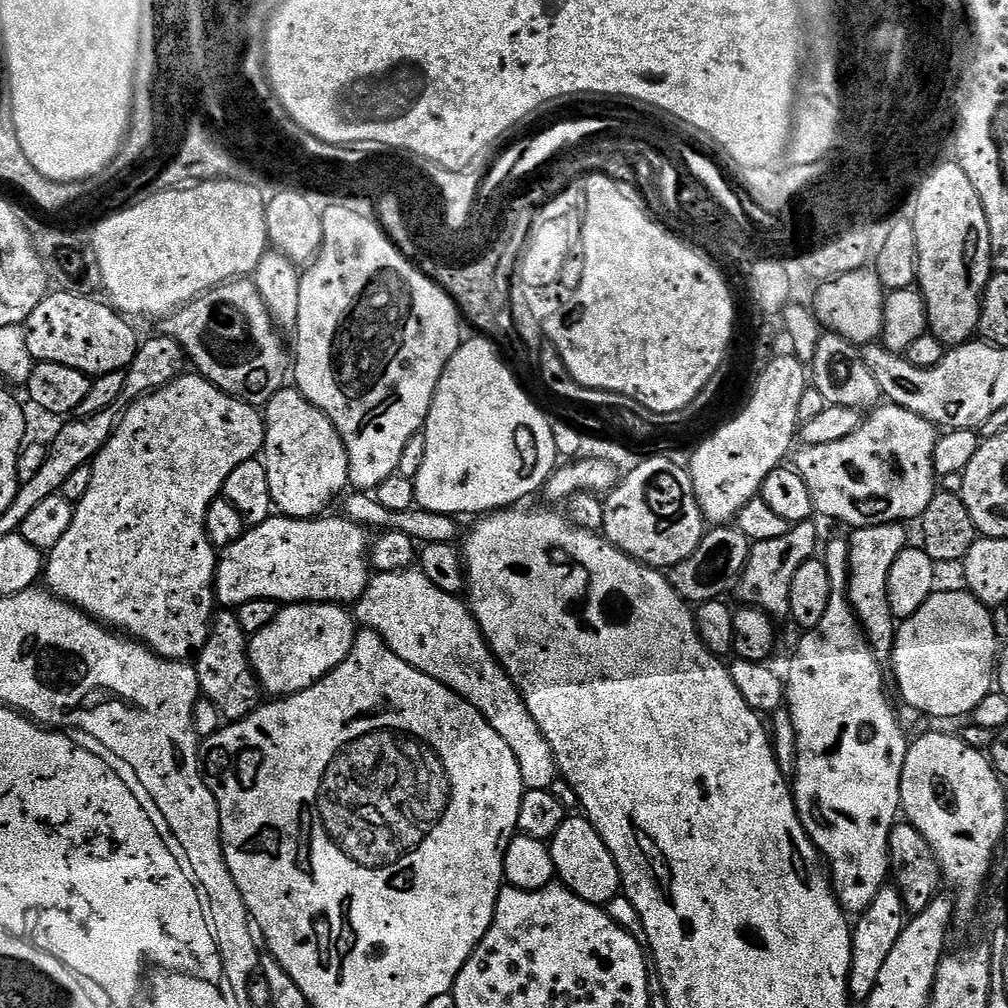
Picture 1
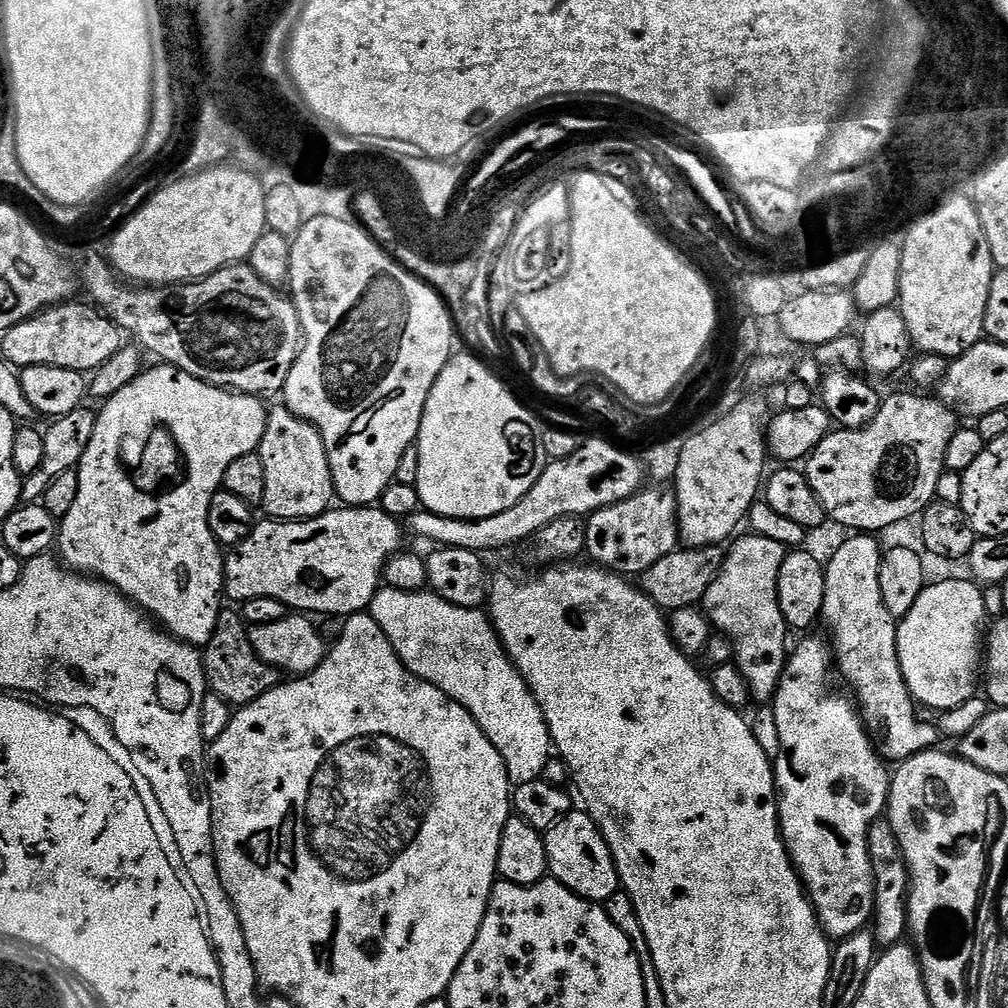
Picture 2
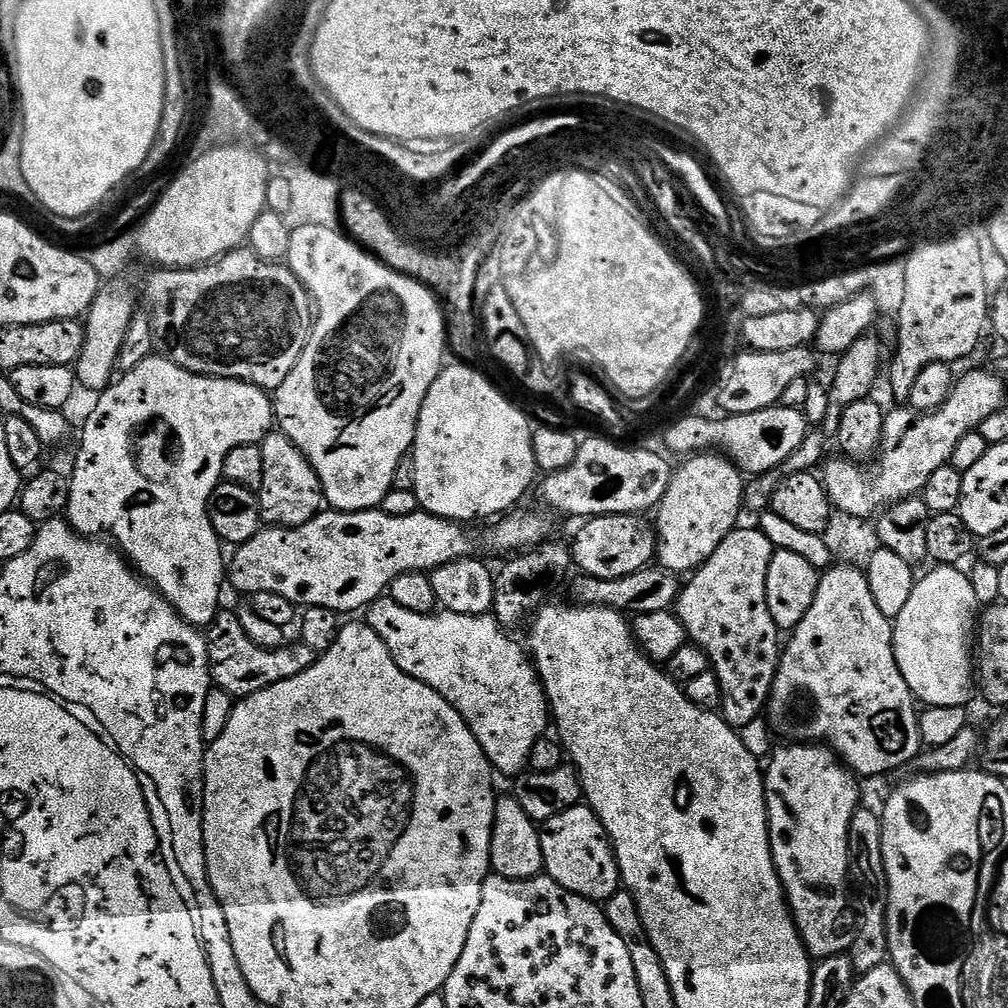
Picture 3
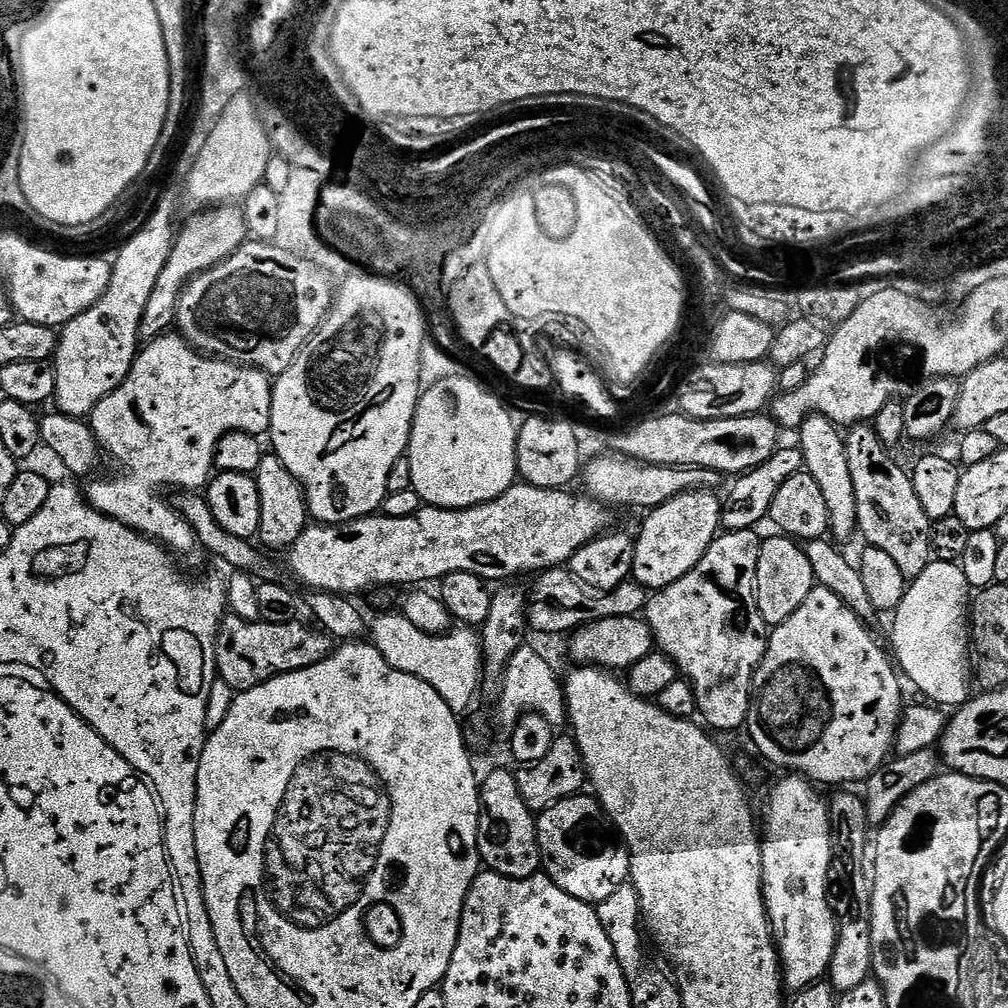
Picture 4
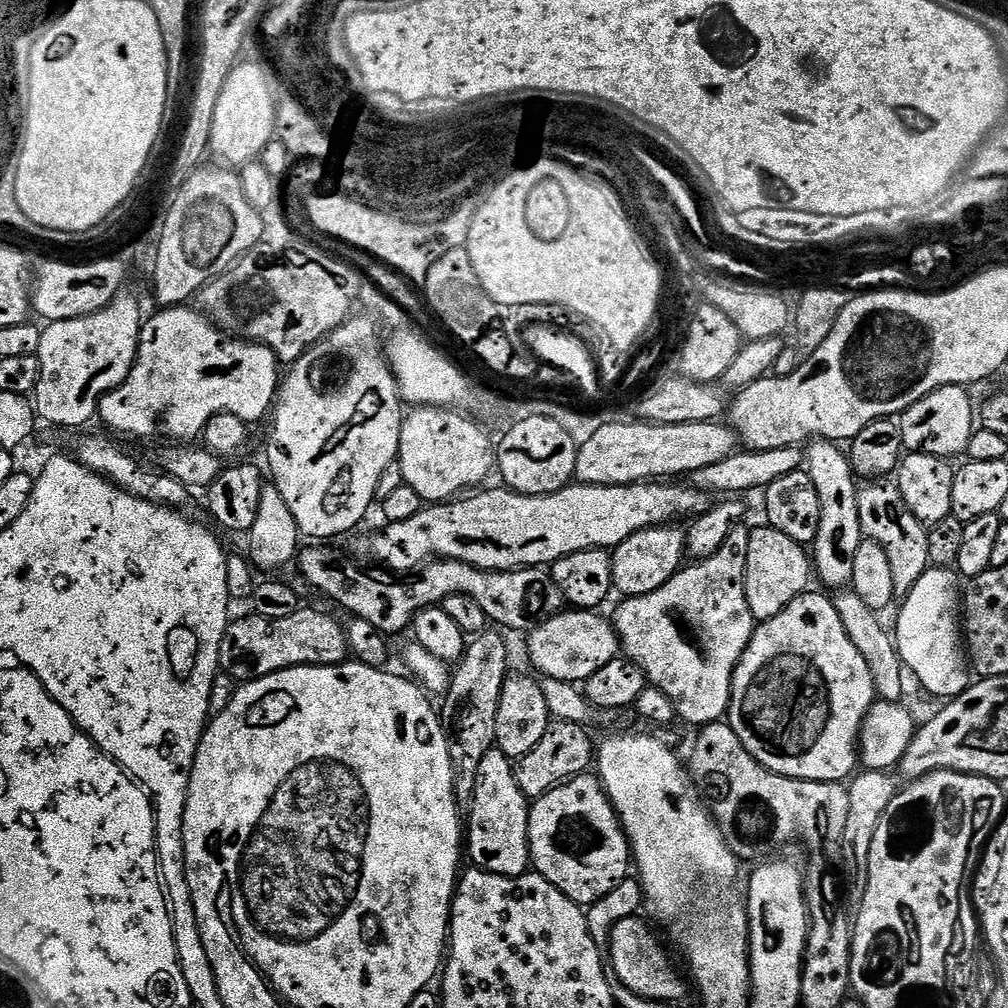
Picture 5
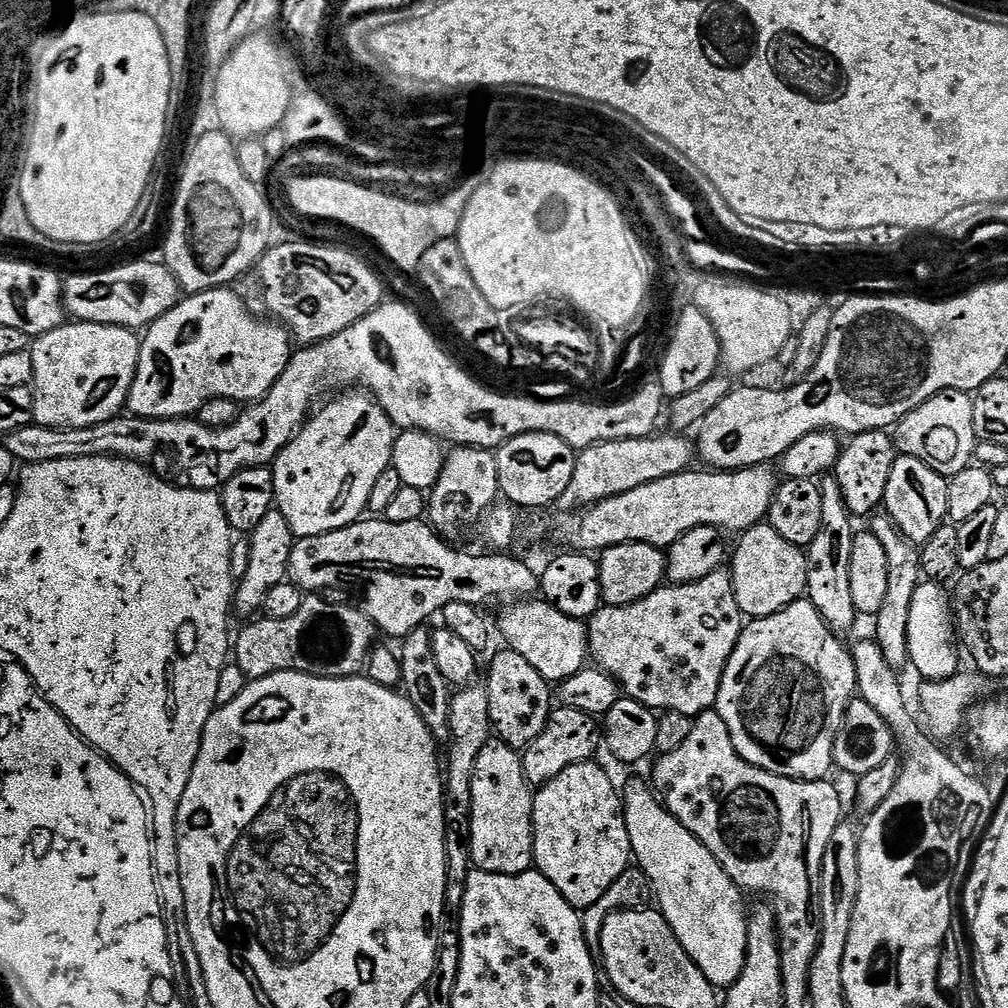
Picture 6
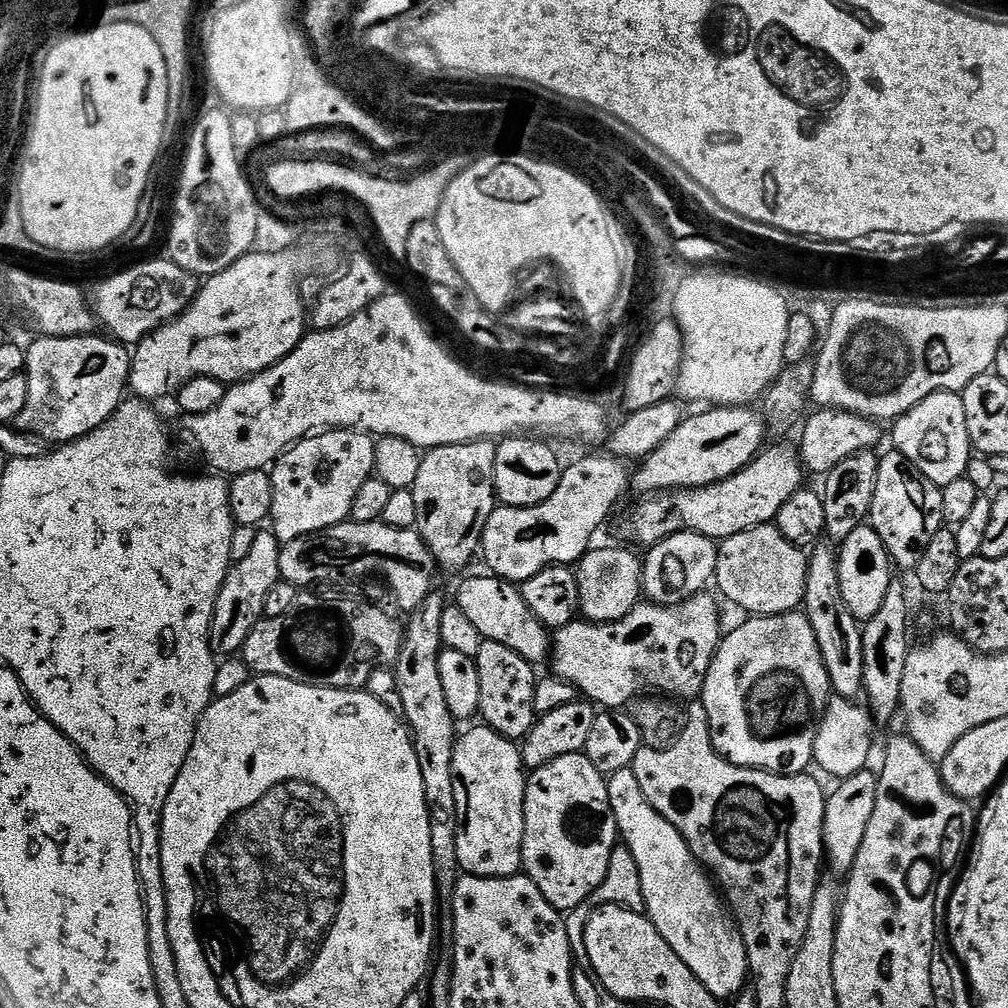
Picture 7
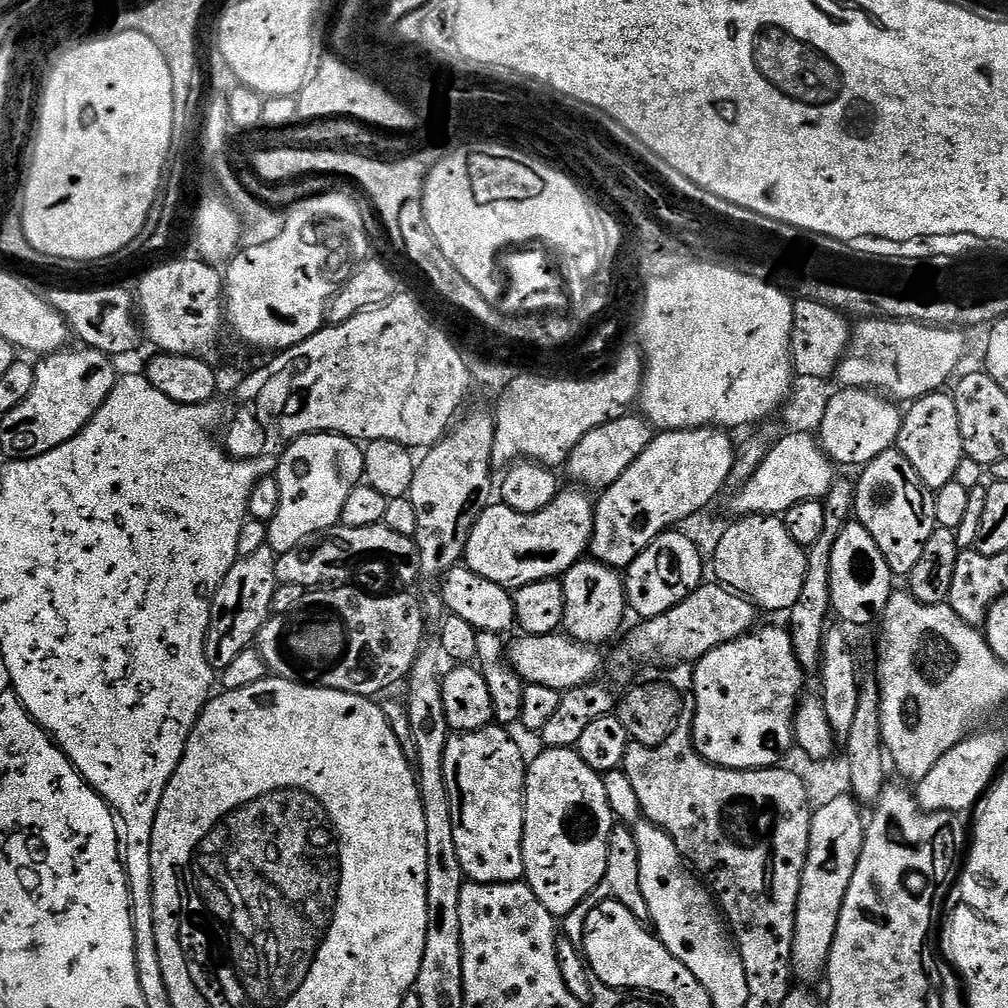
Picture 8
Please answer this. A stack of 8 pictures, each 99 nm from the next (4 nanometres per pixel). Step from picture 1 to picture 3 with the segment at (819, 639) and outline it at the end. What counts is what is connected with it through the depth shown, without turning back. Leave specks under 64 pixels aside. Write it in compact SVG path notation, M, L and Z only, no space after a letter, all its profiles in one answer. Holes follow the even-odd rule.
M816 742L783 746L764 772L774 862L808 955L842 956L856 943L858 931L858 916L848 905L848 871L854 861L852 819L862 804L861 781L827 746Z

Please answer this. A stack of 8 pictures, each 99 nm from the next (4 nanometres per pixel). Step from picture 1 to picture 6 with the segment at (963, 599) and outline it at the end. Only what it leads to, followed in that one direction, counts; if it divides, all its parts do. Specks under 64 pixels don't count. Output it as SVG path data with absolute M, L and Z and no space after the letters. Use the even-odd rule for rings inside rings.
M921 582L918 590L914 590L914 598L910 602L908 659L911 667L916 667L924 675L923 679L928 682L949 680L951 676L961 671L961 653L958 651L950 592L944 588L947 587L940 582Z

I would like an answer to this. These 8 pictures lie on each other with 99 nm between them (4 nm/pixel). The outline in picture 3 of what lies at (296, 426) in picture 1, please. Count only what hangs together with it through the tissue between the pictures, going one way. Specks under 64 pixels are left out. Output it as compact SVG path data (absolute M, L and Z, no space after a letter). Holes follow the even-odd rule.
M279 430L269 432L259 445L262 450L262 486L258 490L261 521L274 528L297 528L319 516L326 504L322 482L302 450Z

